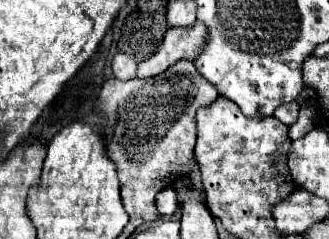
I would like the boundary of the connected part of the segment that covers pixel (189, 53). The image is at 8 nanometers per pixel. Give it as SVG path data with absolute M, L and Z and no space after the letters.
M196 21L192 27L168 27L158 53L154 53L150 59L138 65L138 77L140 79L156 77L158 73L166 71L180 59L194 61L202 53L206 39L208 29L200 21Z

